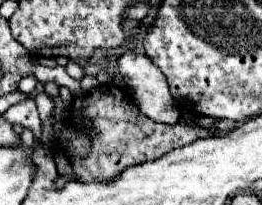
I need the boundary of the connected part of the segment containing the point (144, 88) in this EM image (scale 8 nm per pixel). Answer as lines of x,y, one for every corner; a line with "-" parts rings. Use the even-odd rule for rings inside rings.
142,51
120,55
118,69
126,85
134,89
134,103
144,115
158,123
172,125
180,121
180,109
172,101
166,77

